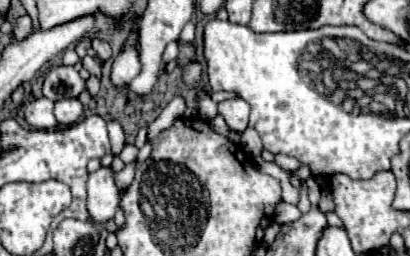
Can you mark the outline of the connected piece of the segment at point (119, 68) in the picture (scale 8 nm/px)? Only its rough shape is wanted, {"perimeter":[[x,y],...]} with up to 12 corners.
{"perimeter":[[134,42],[114,60],[112,84],[130,84],[142,70]]}

